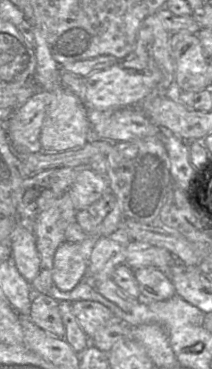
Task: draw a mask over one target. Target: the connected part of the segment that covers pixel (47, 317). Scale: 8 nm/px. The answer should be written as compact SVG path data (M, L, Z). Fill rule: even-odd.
M32 290L32 300L30 305L30 311L28 317L32 322L43 329L44 331L50 333L53 336L64 338L65 337L65 326L63 324L60 310L59 301L44 294L34 294Z

